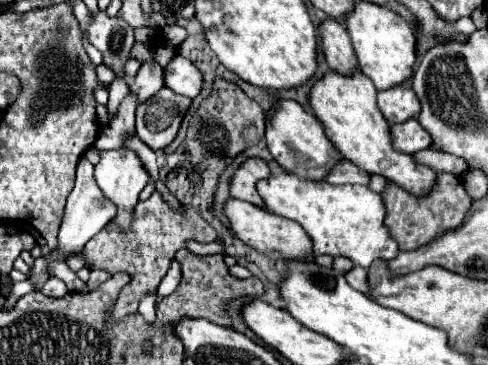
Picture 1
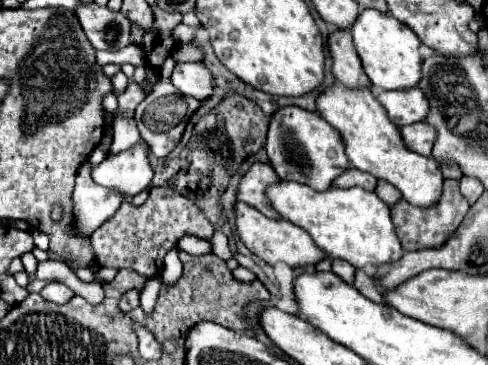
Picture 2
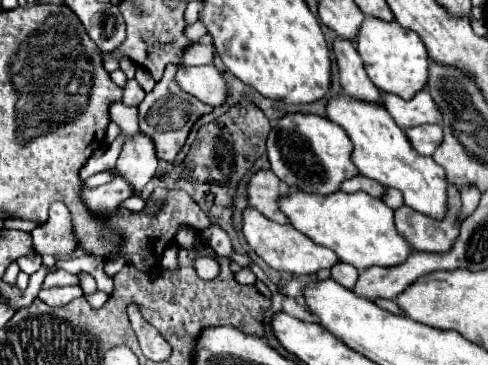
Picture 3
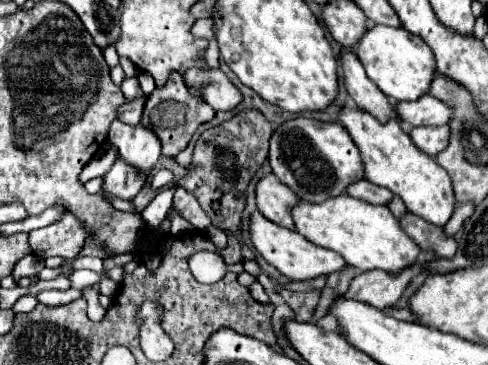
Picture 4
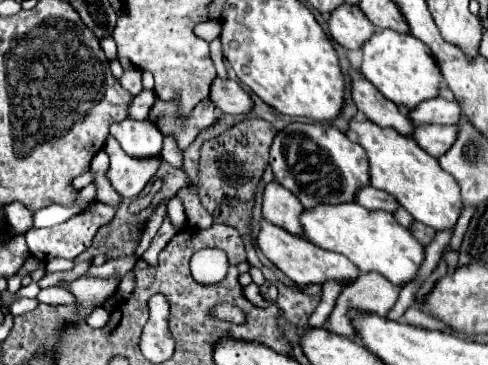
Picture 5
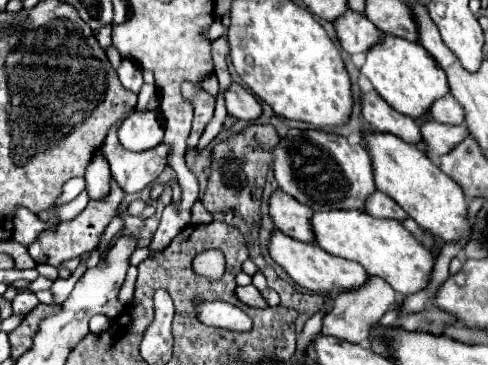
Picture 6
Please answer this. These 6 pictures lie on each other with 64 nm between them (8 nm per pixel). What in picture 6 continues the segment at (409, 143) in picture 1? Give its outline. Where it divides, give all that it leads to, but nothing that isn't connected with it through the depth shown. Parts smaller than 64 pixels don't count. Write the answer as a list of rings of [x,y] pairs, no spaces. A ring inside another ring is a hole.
[[[426,120],[424,124],[420,124],[420,134],[422,134],[422,146],[424,152],[436,160],[438,156],[448,154],[454,146],[458,146],[464,136],[468,134],[468,128],[464,124],[460,126],[448,126],[448,124],[440,124],[440,122],[430,122]]]

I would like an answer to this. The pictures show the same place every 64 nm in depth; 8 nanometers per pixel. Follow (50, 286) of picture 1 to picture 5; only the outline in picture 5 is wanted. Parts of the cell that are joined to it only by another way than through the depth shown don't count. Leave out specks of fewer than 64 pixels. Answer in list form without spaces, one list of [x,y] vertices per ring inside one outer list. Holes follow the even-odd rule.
[[[52,286],[52,288],[44,288],[38,294],[38,302],[46,302],[46,304],[74,304],[74,298],[68,290]]]

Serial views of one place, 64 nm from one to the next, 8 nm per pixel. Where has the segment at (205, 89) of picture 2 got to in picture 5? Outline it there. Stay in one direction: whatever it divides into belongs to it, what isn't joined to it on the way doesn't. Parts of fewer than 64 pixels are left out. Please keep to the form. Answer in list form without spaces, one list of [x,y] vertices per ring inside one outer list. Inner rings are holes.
[[[214,78],[210,84],[210,100],[224,114],[248,114],[252,110],[250,96],[234,80]]]

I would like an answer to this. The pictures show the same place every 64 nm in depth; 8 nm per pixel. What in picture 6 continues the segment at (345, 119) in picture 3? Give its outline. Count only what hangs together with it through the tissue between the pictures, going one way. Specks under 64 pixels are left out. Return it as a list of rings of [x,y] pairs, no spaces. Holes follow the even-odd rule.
[[[366,130],[362,136],[372,158],[374,184],[380,192],[396,200],[402,210],[406,210],[406,214],[418,222],[420,228],[440,236],[444,242],[454,242],[468,236],[472,226],[472,222],[466,220],[468,202],[462,194],[462,188],[450,176],[446,176],[416,144],[408,144],[398,136],[376,130]]]

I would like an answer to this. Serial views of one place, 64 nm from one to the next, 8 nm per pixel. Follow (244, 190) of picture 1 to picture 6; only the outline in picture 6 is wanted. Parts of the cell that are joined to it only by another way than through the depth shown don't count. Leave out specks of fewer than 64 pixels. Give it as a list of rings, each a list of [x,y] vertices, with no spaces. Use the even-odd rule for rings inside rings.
[[[274,190],[268,200],[268,210],[278,230],[282,230],[284,234],[296,240],[314,242],[312,228],[310,228],[312,208],[300,204],[298,200],[292,200],[292,196],[288,196],[286,192]]]

